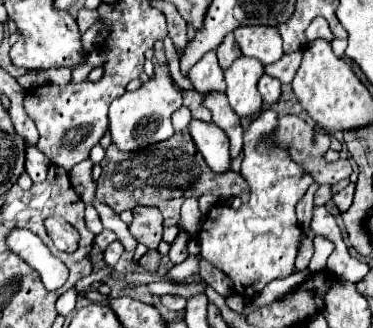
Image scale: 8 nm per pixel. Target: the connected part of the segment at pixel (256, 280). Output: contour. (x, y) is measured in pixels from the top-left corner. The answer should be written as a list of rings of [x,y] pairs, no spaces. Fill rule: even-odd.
[[[263,111],[245,131],[245,157],[241,173],[249,181],[251,199],[239,209],[233,209],[229,205],[211,207],[197,235],[201,255],[225,275],[229,275],[229,279],[233,281],[233,289],[247,299],[257,295],[267,283],[275,279],[285,279],[293,273],[301,239],[295,205],[313,183],[309,173],[299,169],[299,165],[295,165],[283,149],[273,149],[269,155],[259,155],[255,151],[259,137],[263,133],[271,133],[275,125],[277,113]]]

